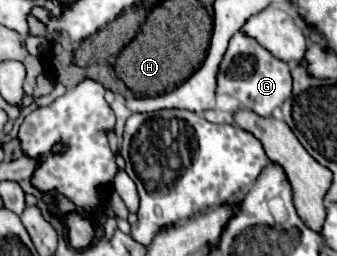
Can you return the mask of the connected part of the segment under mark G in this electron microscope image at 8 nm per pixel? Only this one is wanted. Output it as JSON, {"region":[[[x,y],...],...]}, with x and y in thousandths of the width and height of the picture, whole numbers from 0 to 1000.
{"region":[[[712,125],[682,148],[677,195],[647,266],[641,367],[682,367],[766,453],[801,453],[807,430],[825,422],[861,375],[861,344],[866,344],[866,297],[849,242],[801,219],[801,203],[766,188],[754,156],[718,141]]]}

